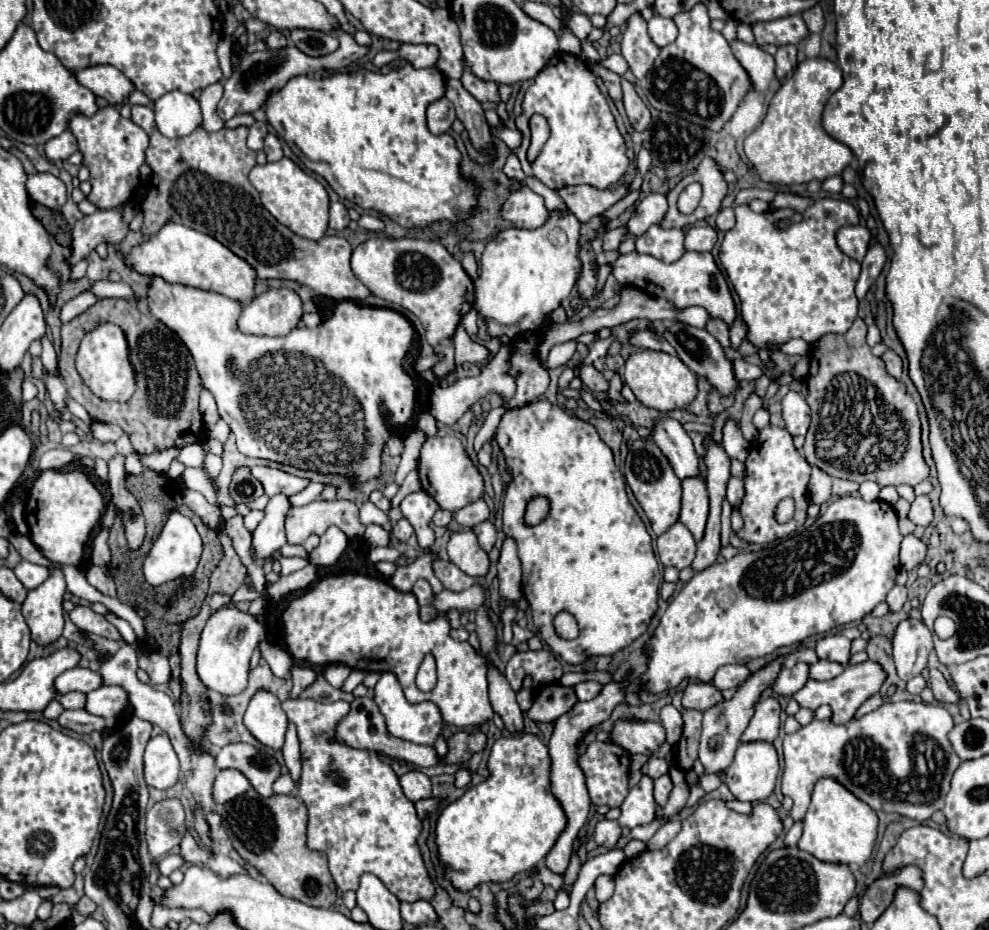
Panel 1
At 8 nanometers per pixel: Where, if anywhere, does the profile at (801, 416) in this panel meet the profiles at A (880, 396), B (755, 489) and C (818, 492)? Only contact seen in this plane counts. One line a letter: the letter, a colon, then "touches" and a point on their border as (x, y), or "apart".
A: touches (810, 413)
B: touches (788, 432)
C: apart

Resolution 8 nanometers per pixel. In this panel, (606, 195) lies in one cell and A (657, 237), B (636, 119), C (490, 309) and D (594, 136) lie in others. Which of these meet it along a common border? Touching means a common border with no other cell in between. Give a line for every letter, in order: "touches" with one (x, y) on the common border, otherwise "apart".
A: apart
B: apart
C: touches (573, 214)
D: touches (591, 185)

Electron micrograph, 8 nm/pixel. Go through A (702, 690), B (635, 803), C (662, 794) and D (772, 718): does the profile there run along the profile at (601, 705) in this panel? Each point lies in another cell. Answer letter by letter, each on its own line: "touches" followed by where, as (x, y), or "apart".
A: apart
B: apart
C: apart
D: apart

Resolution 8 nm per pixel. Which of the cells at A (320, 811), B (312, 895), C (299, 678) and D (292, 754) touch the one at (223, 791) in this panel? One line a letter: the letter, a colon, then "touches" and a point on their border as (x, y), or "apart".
A: apart
B: touches (237, 796)
C: apart
D: apart

